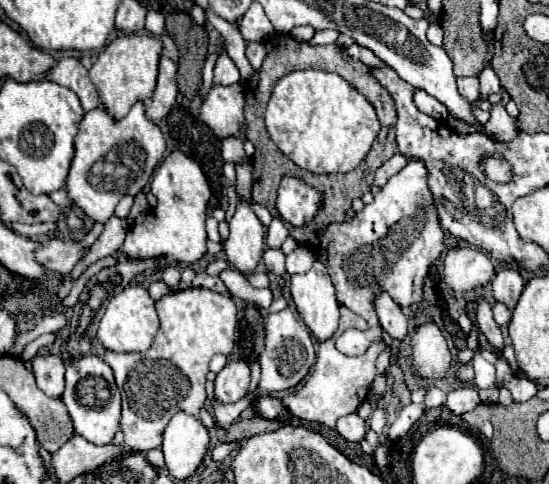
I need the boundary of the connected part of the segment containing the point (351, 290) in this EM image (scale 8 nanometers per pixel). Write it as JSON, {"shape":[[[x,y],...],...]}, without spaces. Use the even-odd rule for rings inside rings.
{"shape":[[[410,159],[408,165],[396,173],[374,195],[374,201],[356,213],[352,221],[332,223],[326,229],[316,257],[326,263],[336,287],[338,303],[346,305],[370,323],[368,341],[374,341],[380,337],[380,323],[370,303],[374,297],[374,285],[392,293],[402,307],[422,301],[422,283],[428,267],[444,249],[444,229],[434,205],[434,195],[428,187],[428,169],[422,159]],[[398,271],[406,271],[406,287],[402,287],[404,281],[398,281],[402,279],[402,273],[398,275]]]}

